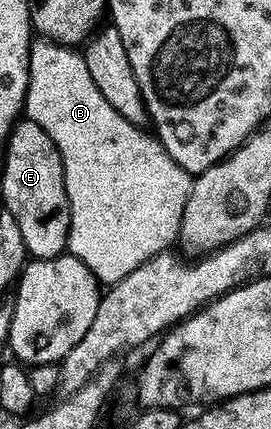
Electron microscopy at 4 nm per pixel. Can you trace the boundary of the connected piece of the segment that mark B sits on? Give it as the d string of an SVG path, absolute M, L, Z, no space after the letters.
M33 39L28 55L28 93L24 99L24 112L27 119L42 126L42 130L50 134L54 146L58 146L70 202L67 251L78 257L101 285L117 284L126 278L126 274L138 270L142 262L177 243L182 210L186 210L186 198L192 189L193 173L178 166L151 131L122 118L122 114L102 98L102 90L94 86L94 78L90 78L90 70L86 70L84 57L75 47L49 39Z

